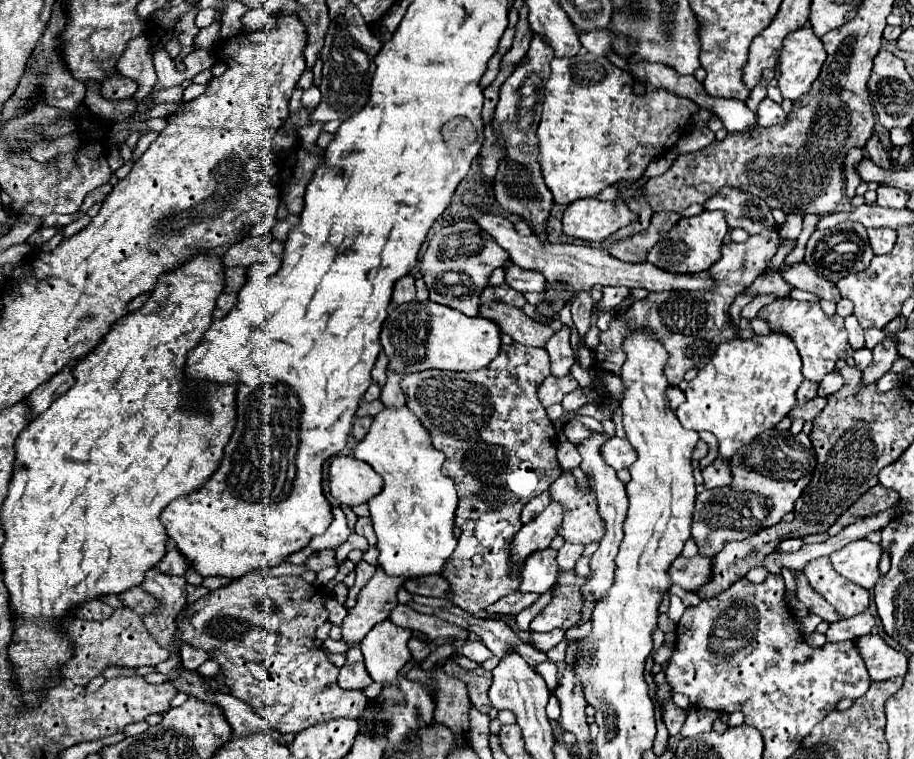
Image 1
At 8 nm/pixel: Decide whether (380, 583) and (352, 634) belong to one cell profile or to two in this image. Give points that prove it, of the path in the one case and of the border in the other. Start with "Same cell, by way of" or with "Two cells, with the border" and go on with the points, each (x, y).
Same cell, by way of (369, 611)

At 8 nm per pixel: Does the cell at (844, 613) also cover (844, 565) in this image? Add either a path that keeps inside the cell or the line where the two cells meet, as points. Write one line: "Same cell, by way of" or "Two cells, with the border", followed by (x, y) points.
Two cells, with the border (828, 556), (839, 575), (869, 590)

